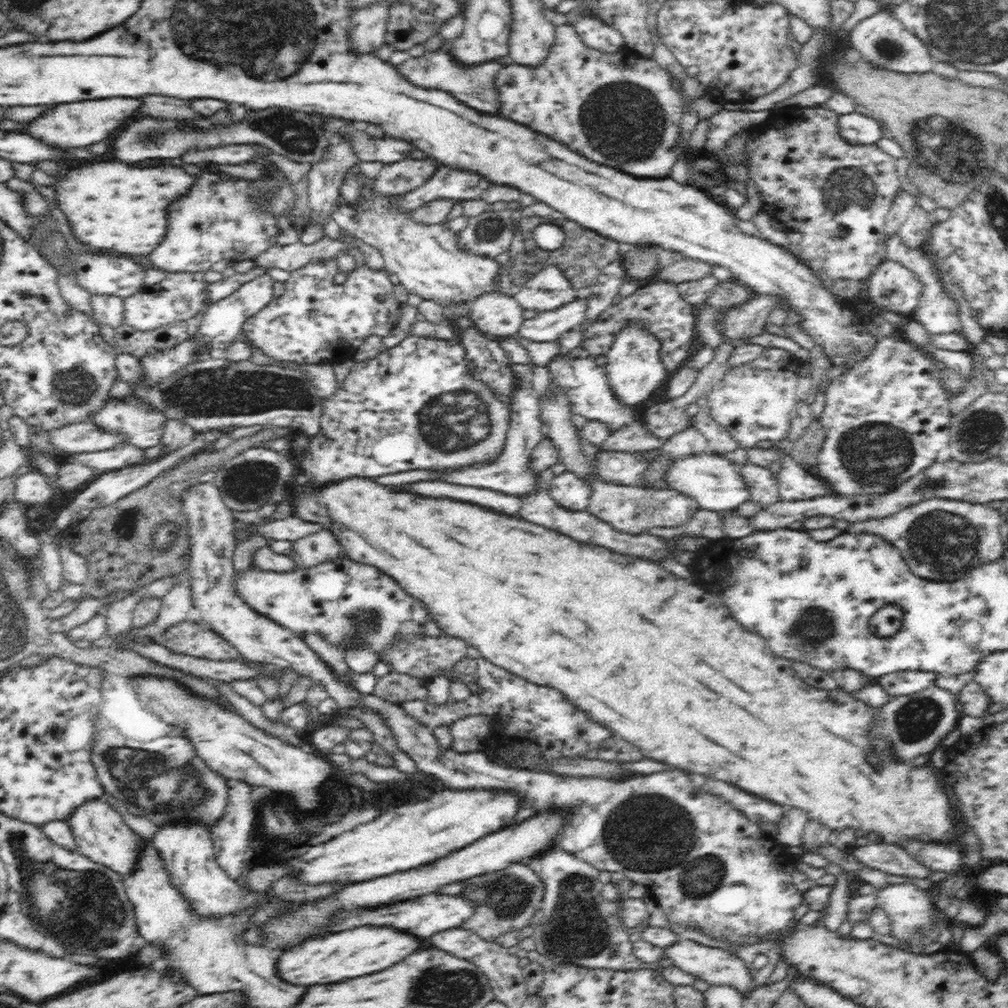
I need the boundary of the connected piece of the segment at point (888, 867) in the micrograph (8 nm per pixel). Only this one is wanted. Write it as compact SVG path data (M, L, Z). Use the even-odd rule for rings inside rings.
M884 842L859 846L849 852L858 861L870 868L886 874L896 874L909 878L928 878L932 871L916 861L908 851L900 846L890 846Z

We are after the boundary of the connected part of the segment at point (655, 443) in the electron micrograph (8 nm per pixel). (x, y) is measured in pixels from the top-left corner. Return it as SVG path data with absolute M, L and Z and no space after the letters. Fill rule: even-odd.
M640 421L624 425L612 431L599 446L601 451L633 452L659 450L664 438L652 434Z

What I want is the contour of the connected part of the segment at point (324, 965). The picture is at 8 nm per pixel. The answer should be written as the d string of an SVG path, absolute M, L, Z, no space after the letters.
M360 926L344 932L326 934L322 938L302 942L294 948L286 948L283 950L284 954L278 958L278 972L280 976L284 976L284 980L300 986L330 984L390 968L392 964L416 952L418 948L422 948L422 940L408 932L398 932L388 926Z

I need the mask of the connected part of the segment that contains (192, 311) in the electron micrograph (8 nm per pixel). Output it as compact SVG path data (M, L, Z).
M168 273L164 280L158 282L152 288L144 288L142 292L136 292L123 300L125 309L125 322L138 331L149 331L165 324L179 320L188 320L194 315L205 313L204 304L208 302L206 297L206 281L204 273Z

